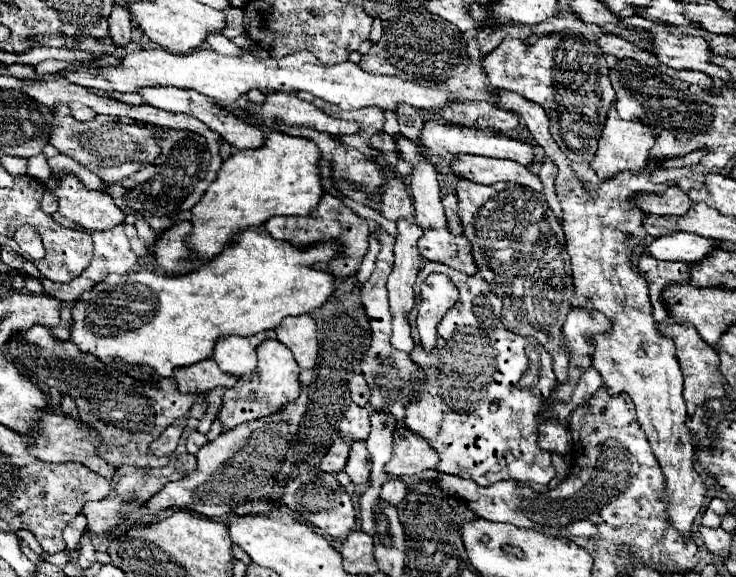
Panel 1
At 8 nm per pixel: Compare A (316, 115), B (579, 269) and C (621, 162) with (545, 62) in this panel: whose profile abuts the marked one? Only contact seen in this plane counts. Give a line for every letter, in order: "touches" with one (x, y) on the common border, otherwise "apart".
A: apart
B: touches (549, 127)
C: touches (601, 132)

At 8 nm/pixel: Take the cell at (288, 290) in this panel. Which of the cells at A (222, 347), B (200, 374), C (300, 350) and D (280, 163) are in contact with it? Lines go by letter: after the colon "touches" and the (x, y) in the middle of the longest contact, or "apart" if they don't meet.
A: touches (227, 335)
B: touches (190, 365)
C: touches (291, 315)
D: touches (230, 241)

